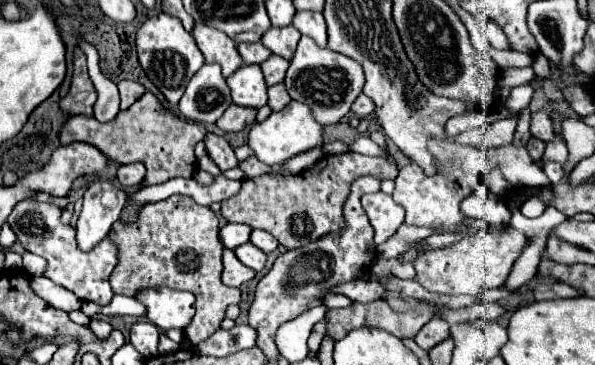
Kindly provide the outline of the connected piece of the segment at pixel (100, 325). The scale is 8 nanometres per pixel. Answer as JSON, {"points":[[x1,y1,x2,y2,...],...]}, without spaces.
{"points":[[91,321,89,329,91,329,91,333,95,335,95,339,99,339,99,341,107,339,109,333,111,333,111,325,109,325,109,323,103,323,103,321]]}

